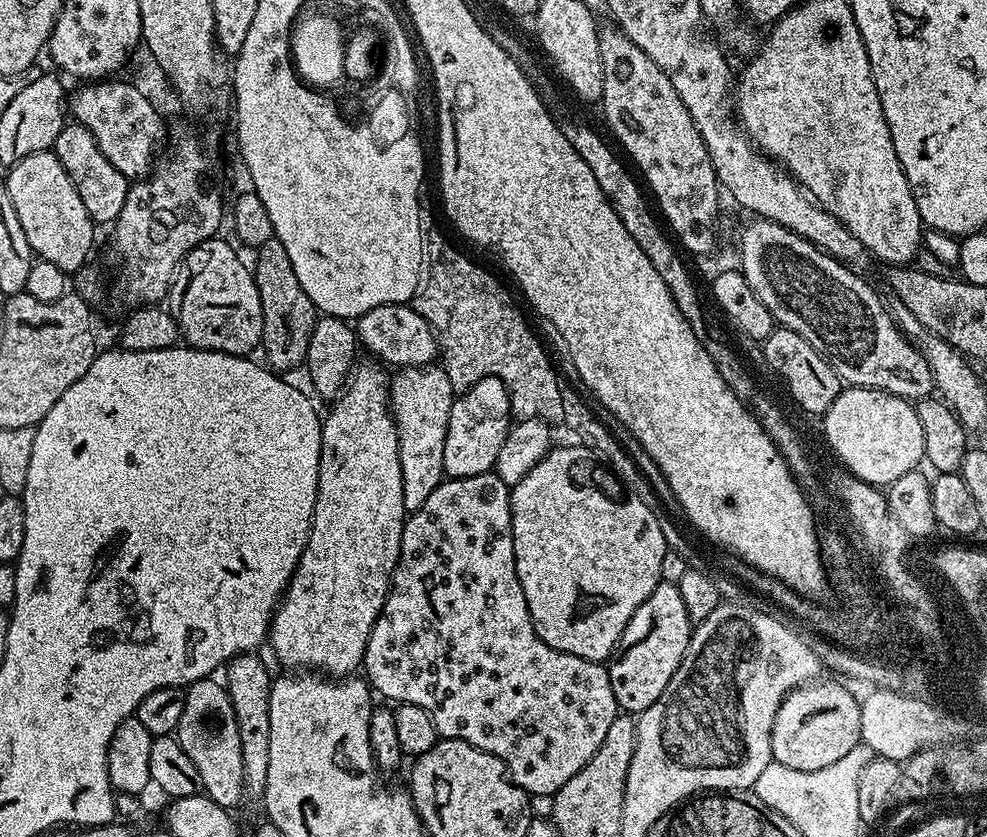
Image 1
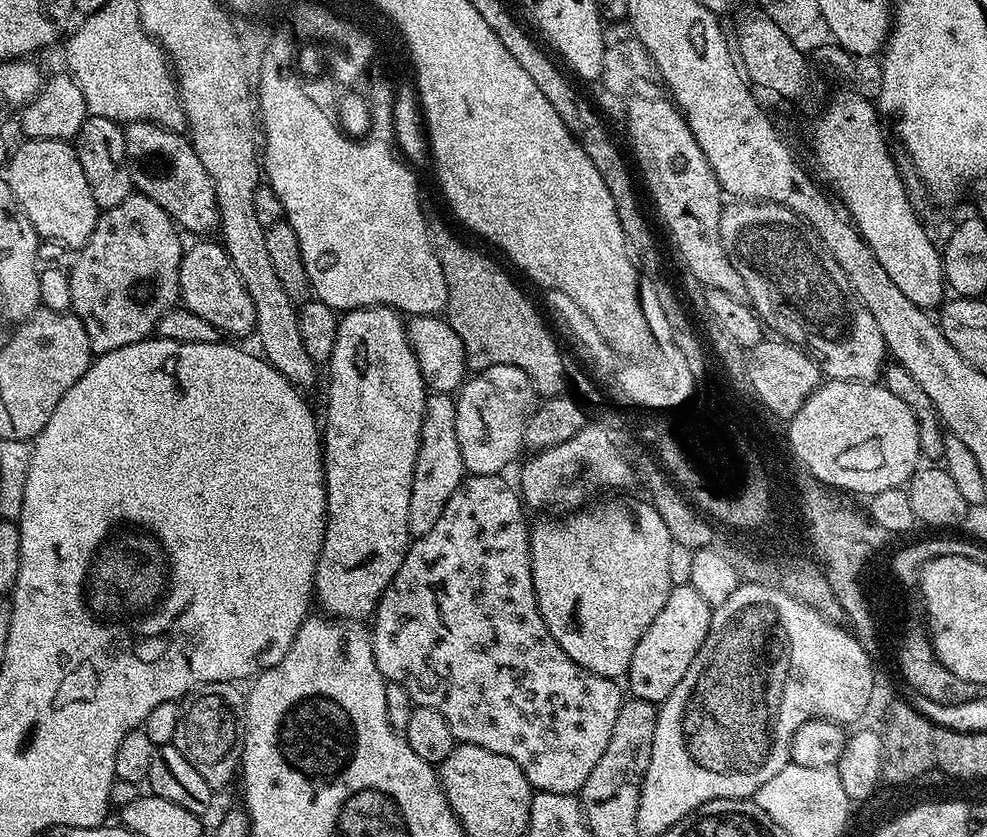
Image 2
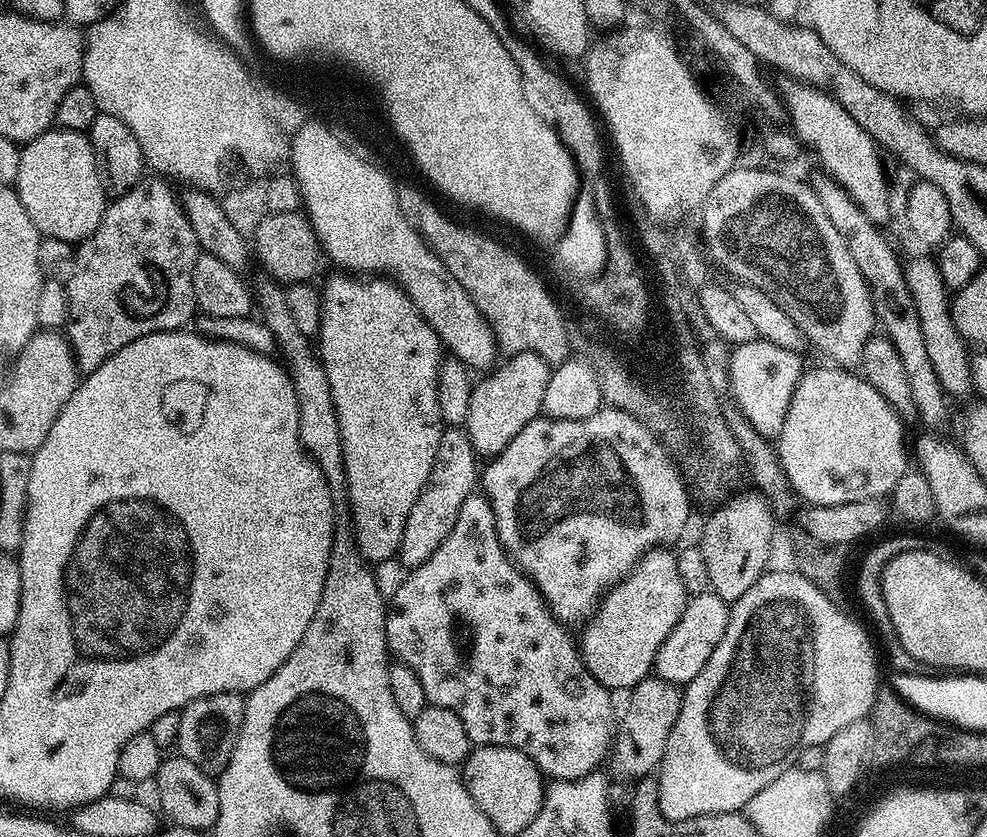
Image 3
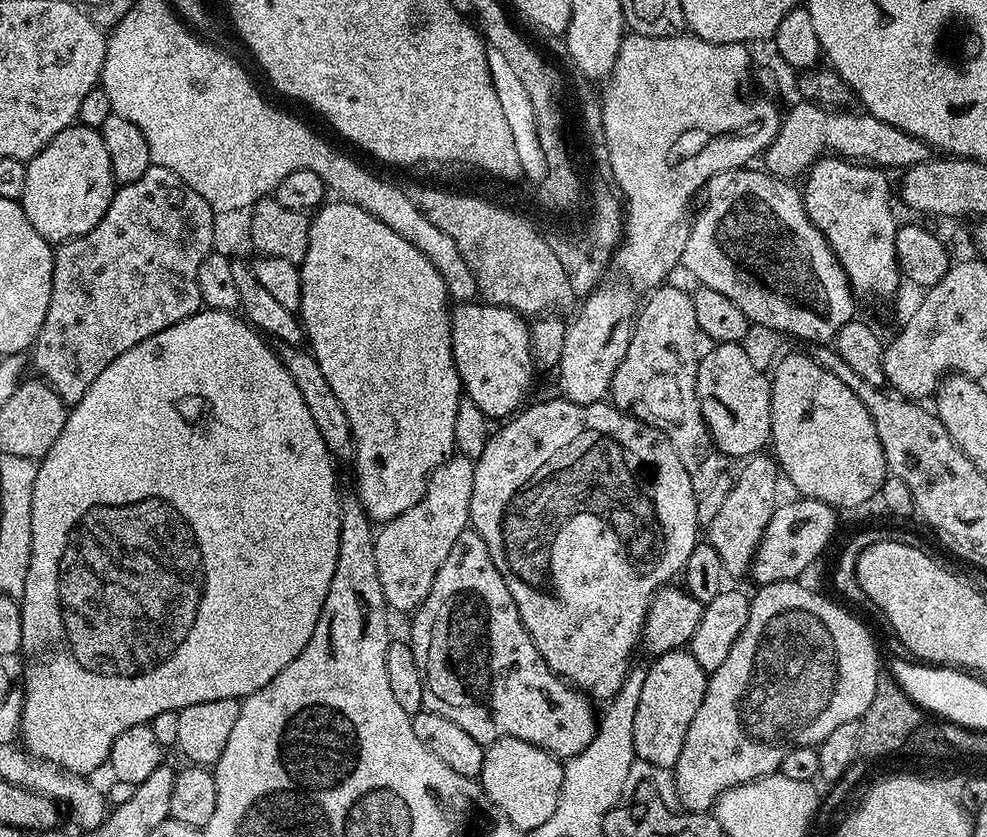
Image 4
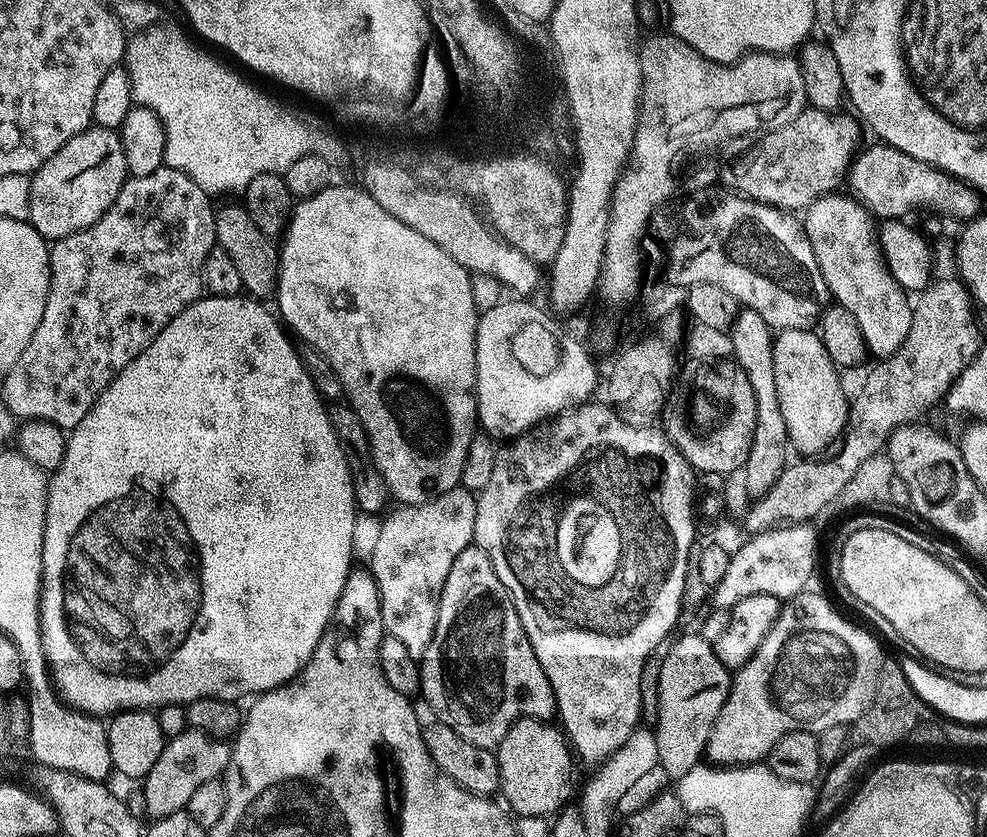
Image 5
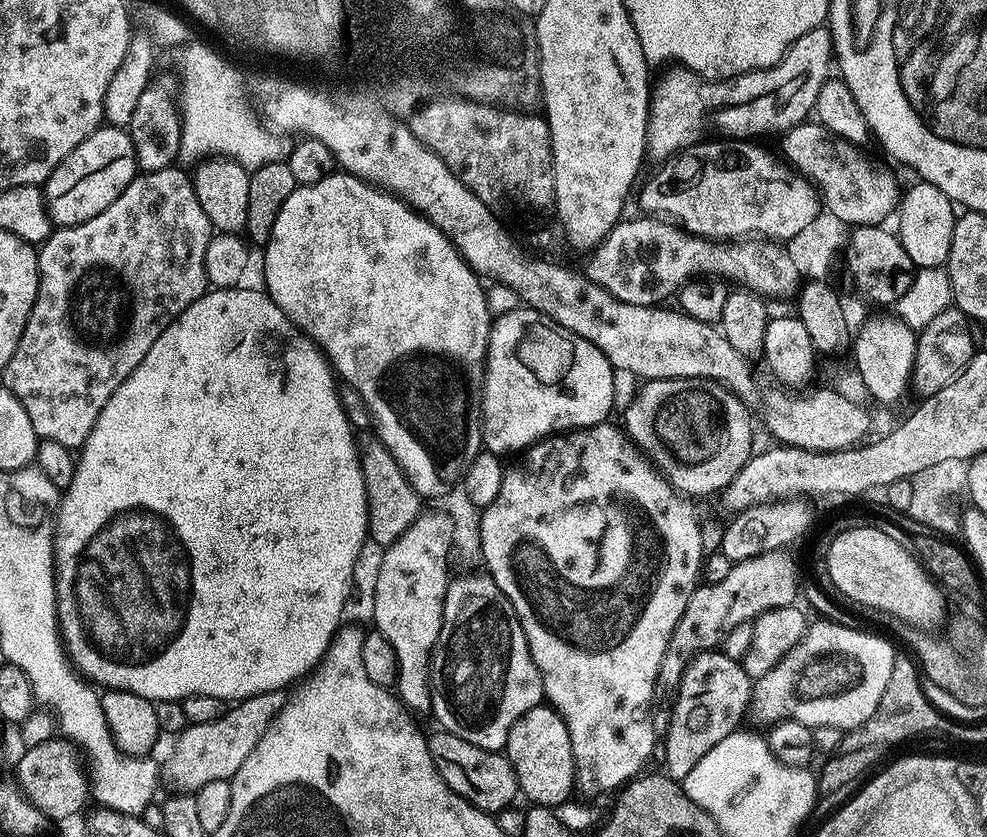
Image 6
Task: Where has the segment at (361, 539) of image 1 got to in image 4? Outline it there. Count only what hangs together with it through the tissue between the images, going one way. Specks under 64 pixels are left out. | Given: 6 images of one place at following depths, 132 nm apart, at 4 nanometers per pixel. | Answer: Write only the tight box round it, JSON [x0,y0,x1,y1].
[298,202,462,522]

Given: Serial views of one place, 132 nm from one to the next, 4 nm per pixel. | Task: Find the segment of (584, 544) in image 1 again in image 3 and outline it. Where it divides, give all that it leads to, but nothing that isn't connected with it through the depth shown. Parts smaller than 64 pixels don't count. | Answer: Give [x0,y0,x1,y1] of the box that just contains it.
[578,546,690,690]

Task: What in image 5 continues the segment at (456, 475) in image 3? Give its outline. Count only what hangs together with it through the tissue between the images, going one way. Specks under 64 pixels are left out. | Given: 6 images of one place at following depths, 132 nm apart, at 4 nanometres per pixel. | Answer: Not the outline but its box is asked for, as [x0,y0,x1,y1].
[370,486,476,658]

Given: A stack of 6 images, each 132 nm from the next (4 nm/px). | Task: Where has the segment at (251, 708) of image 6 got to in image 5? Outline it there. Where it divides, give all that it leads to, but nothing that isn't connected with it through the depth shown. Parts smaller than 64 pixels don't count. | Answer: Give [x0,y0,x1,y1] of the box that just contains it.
[142,729,229,820]

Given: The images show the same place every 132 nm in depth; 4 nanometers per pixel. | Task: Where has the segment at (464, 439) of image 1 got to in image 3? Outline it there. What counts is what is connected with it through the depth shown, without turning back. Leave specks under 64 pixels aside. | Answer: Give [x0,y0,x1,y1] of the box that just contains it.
[462,352,552,457]

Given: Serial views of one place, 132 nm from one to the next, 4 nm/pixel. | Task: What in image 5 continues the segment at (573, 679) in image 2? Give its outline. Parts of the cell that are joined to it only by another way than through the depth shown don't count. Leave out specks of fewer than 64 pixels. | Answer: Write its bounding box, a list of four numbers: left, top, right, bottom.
[418,546,557,749]

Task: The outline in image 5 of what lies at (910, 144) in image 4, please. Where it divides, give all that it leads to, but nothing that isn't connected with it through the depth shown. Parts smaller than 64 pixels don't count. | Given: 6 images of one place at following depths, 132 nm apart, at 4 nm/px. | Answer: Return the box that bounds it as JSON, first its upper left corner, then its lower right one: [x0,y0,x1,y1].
[733,107,862,210]

